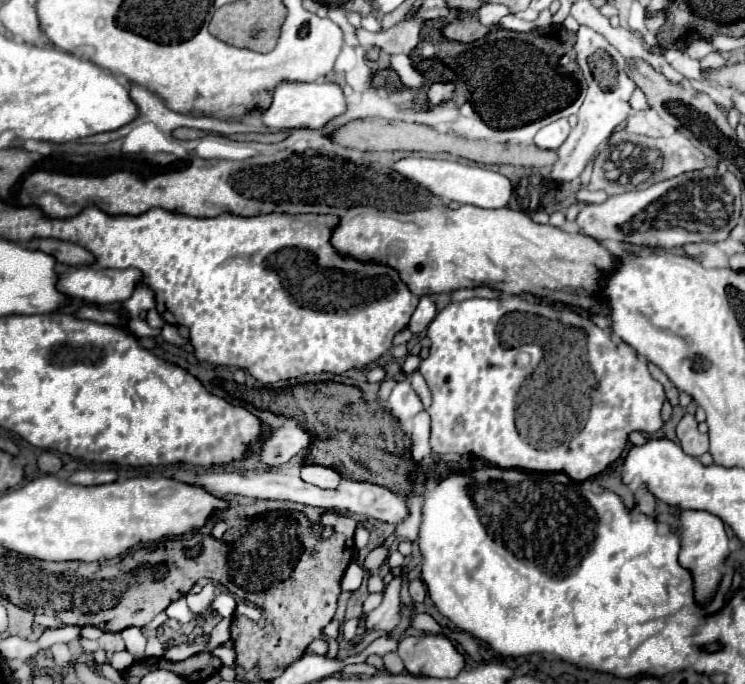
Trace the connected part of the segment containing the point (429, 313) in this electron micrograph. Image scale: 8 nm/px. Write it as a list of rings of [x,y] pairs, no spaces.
[[[424,295],[424,297],[420,299],[420,303],[418,303],[418,307],[416,307],[414,315],[412,315],[412,319],[410,319],[408,329],[410,329],[412,333],[420,333],[420,331],[424,331],[424,329],[428,327],[428,323],[432,323],[434,317],[436,317],[436,305],[434,305],[432,297]]]

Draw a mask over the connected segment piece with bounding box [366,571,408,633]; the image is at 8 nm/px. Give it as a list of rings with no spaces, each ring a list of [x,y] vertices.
[[[400,571],[386,587],[386,593],[384,593],[384,601],[380,603],[378,609],[374,609],[368,619],[366,619],[366,627],[368,631],[394,631],[402,619],[402,609],[400,609],[400,589],[402,589],[402,583],[404,583],[404,577],[408,573],[406,571]]]

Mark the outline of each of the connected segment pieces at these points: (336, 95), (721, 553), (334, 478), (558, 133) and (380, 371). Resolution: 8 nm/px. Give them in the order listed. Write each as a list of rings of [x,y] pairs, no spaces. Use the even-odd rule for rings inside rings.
[[[318,81],[318,83],[280,83],[274,91],[274,99],[268,111],[252,111],[252,117],[264,121],[264,125],[284,131],[284,129],[324,129],[328,121],[346,111],[346,97],[338,83]]]
[[[678,511],[680,529],[682,529],[682,551],[680,551],[680,565],[690,569],[694,577],[694,597],[700,605],[706,605],[716,591],[720,581],[718,567],[724,563],[728,555],[728,537],[724,531],[724,523],[706,511]]]
[[[308,463],[304,465],[302,469],[302,475],[300,475],[304,481],[320,487],[320,489],[336,489],[342,481],[342,475],[338,471],[334,471],[332,467],[322,467],[322,465],[316,465],[316,463]]]
[[[558,119],[554,123],[548,123],[546,127],[542,127],[536,137],[534,137],[534,143],[542,149],[558,149],[564,139],[568,137],[570,133],[570,125],[568,125],[568,119]]]
[[[374,363],[368,369],[368,381],[372,381],[372,383],[382,383],[386,377],[388,377],[388,369],[382,363]]]

